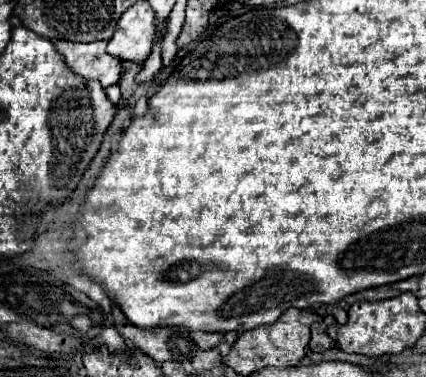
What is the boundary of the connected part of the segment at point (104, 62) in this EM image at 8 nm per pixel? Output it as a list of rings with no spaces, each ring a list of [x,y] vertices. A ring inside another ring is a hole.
[[[55,41],[55,47],[75,73],[83,75],[85,79],[97,79],[101,87],[109,87],[117,83],[121,77],[121,61],[105,51],[107,41],[95,43]]]

